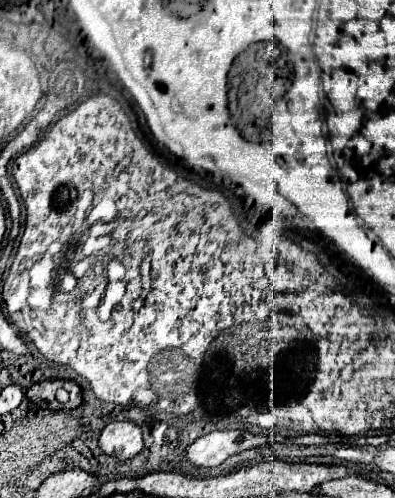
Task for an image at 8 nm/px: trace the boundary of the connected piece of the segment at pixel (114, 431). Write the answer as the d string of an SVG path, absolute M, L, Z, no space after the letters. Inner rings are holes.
M112 421L100 435L100 447L104 453L118 459L130 459L144 447L142 429L132 421Z

